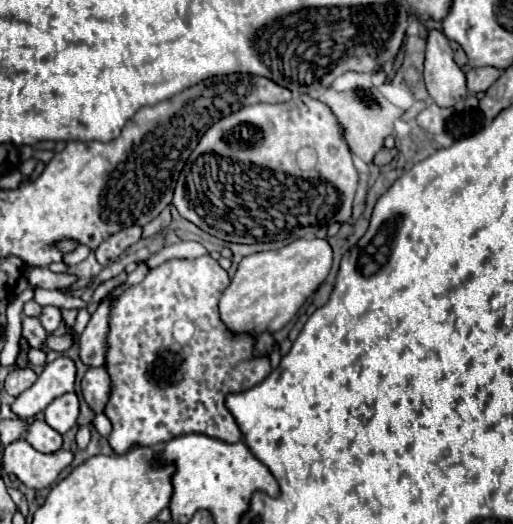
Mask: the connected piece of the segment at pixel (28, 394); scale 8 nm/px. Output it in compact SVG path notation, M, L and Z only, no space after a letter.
M60 356L54 362L46 364L42 374L38 376L36 384L22 392L14 404L12 410L22 418L34 418L38 412L42 412L54 398L72 392L76 380L76 364L72 358Z

